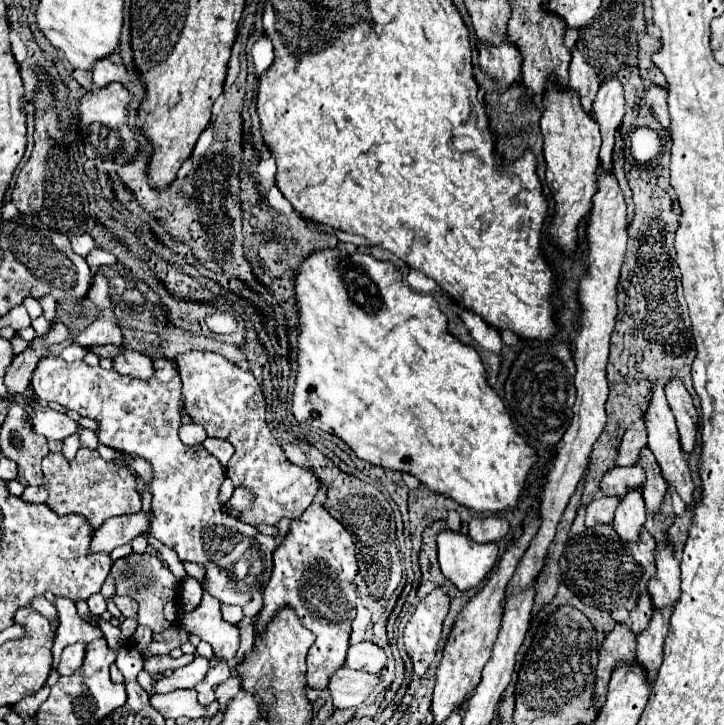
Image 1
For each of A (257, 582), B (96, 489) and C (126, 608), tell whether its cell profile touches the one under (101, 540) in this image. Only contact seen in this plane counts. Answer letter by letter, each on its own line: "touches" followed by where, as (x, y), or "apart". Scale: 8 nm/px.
A: touches (151, 520)
B: touches (118, 515)
C: apart

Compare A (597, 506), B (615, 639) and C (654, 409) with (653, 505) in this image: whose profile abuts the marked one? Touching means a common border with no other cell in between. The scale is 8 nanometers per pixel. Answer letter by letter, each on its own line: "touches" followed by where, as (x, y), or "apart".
A: apart
B: apart
C: touches (658, 464)

